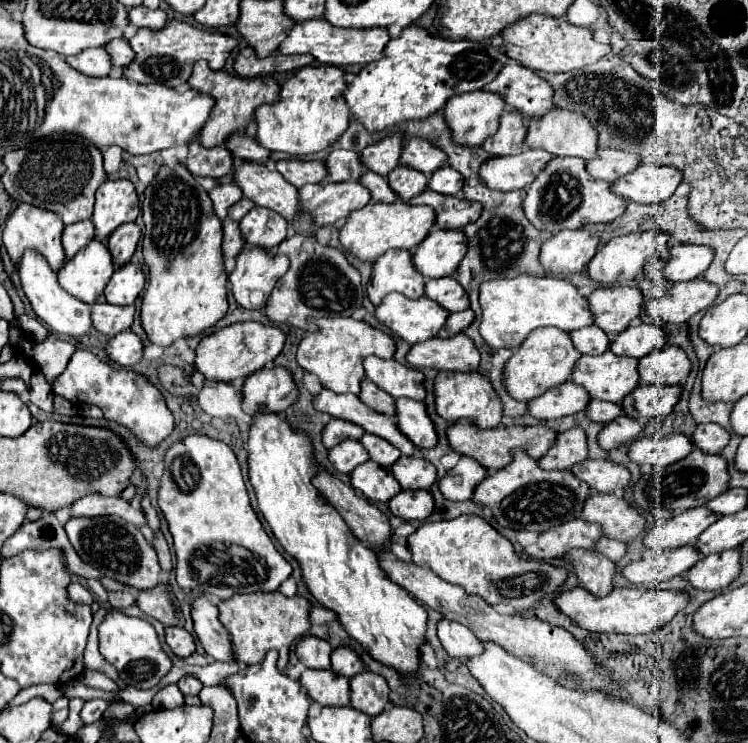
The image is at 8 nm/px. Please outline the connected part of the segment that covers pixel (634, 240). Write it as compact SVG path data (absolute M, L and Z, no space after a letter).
M641 231L641 233L629 233L623 237L615 237L603 247L599 247L599 253L591 259L587 273L597 283L621 283L621 281L633 281L643 275L643 269L647 263L651 263L659 253L659 243L667 245L671 239L665 231Z

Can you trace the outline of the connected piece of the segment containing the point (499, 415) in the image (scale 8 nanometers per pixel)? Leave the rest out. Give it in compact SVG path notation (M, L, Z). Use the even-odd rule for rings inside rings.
M439 371L435 379L435 403L437 413L447 421L471 419L483 429L497 427L503 419L503 403L491 385L491 379L481 373L459 373L459 371Z

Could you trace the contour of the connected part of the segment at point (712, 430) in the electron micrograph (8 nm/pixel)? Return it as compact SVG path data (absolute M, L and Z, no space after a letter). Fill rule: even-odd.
M705 423L705 425L697 425L691 439L695 441L695 447L707 453L721 453L727 447L731 435L717 423Z

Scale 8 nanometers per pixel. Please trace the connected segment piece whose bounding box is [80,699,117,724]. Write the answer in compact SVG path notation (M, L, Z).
M93 699L85 702L85 705L80 712L82 721L84 724L91 724L101 719L105 709L114 702L117 702L117 700L110 702L109 700Z

